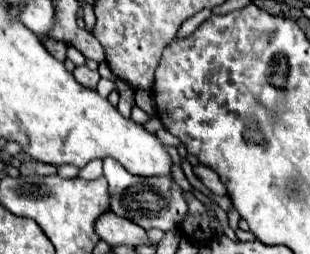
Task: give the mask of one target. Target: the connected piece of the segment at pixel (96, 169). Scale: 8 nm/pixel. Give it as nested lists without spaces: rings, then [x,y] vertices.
[[[92,160],[90,164],[86,164],[84,168],[80,168],[80,178],[84,180],[94,180],[102,176],[102,160]]]

